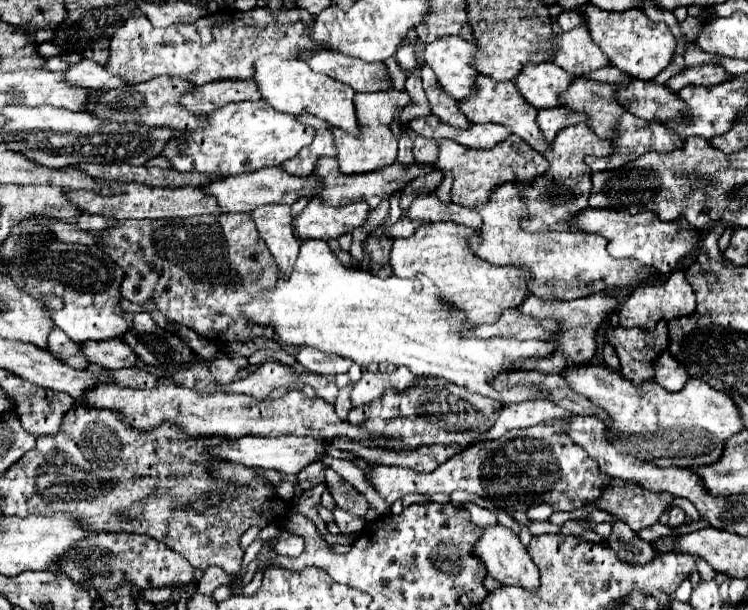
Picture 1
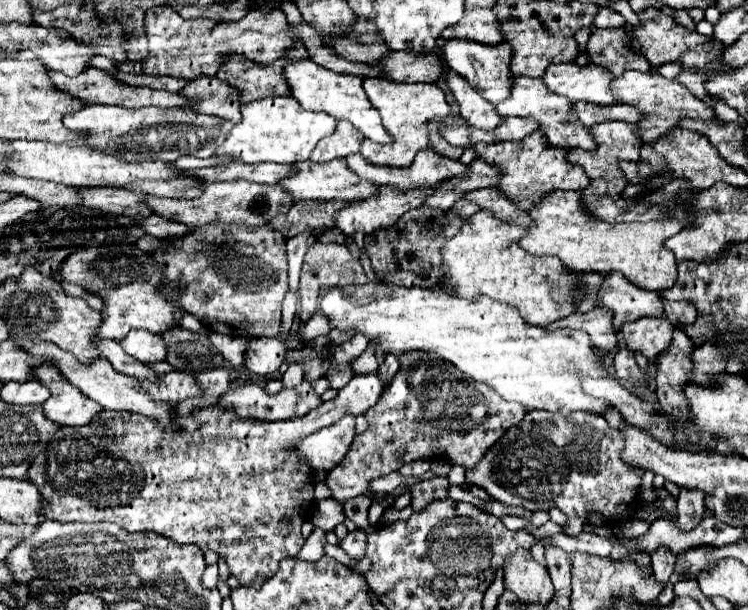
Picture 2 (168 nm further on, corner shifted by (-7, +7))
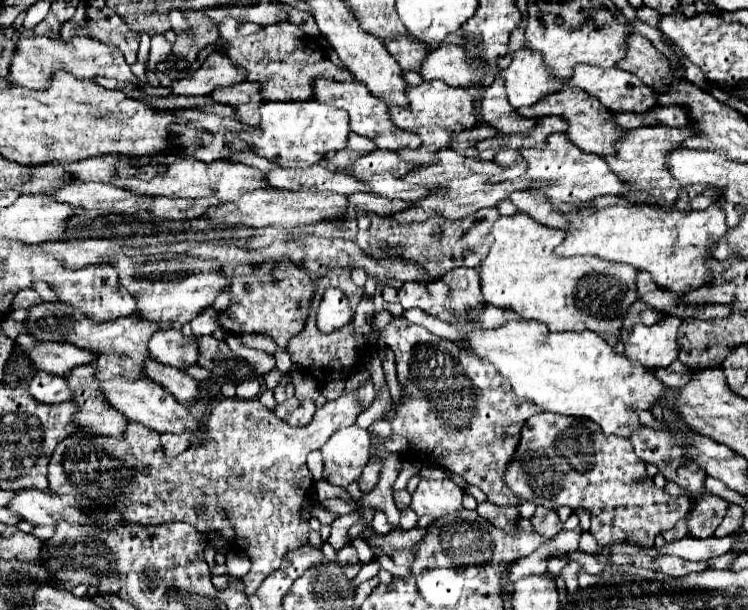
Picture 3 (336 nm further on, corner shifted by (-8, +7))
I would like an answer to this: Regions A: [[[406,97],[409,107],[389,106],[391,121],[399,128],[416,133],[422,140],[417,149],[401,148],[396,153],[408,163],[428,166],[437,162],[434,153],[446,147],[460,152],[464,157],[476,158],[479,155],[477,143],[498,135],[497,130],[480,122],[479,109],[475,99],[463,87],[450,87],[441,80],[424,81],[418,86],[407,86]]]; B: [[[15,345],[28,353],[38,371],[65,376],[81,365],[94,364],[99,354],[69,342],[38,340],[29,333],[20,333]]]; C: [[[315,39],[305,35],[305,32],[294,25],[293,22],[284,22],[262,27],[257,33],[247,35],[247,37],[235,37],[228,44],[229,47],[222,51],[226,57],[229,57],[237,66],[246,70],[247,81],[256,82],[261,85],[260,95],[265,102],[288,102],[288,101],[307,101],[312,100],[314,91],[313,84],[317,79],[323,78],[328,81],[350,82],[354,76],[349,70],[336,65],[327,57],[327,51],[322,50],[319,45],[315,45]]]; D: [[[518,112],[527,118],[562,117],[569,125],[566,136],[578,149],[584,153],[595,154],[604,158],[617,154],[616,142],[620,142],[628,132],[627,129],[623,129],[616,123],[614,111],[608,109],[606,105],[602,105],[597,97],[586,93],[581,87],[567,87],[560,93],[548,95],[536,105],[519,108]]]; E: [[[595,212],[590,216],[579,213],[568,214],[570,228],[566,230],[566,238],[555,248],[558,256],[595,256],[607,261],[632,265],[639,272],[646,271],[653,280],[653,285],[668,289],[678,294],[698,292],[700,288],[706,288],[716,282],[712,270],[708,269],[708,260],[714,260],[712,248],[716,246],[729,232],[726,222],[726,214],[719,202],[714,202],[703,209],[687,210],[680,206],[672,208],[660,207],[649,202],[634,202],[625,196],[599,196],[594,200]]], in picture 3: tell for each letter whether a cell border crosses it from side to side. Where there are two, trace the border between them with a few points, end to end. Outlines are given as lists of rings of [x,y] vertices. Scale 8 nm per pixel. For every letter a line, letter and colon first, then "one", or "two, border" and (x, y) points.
A: two, border (480, 122), (474, 127), (455, 133), (451, 137), (450, 146)
B: one
C: one
D: one
E: one

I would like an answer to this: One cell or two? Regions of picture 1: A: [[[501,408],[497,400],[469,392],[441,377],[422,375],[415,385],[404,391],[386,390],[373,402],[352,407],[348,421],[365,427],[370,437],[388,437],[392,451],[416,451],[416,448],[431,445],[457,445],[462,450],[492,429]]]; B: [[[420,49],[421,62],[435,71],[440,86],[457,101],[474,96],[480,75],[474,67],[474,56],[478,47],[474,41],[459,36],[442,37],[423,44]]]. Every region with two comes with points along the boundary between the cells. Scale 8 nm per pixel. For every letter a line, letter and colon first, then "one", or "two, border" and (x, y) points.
A: one
B: one

